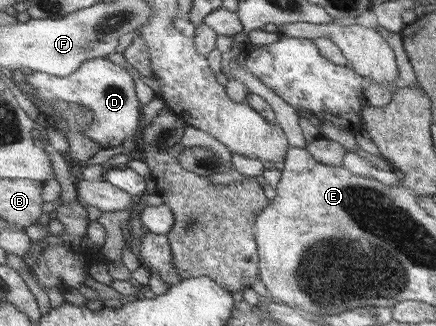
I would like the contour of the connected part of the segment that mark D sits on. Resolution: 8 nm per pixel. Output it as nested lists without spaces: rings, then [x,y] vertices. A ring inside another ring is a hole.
[[[106,58],[89,59],[67,78],[56,77],[48,73],[37,71],[27,75],[28,83],[38,93],[41,101],[75,102],[81,106],[91,108],[95,117],[93,123],[85,129],[85,134],[103,147],[119,148],[125,139],[134,139],[139,125],[141,125],[141,103],[135,93],[135,81],[126,69]]]

